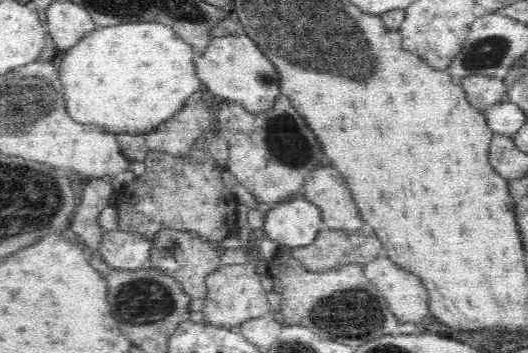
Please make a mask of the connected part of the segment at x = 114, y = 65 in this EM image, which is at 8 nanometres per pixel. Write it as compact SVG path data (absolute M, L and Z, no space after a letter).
M139 21L117 27L101 27L93 33L89 32L75 47L65 51L58 67L66 109L73 121L95 123L114 134L142 134L154 130L167 119L181 113L188 97L203 84L196 74L194 53L189 43L179 39L171 27L161 23Z

